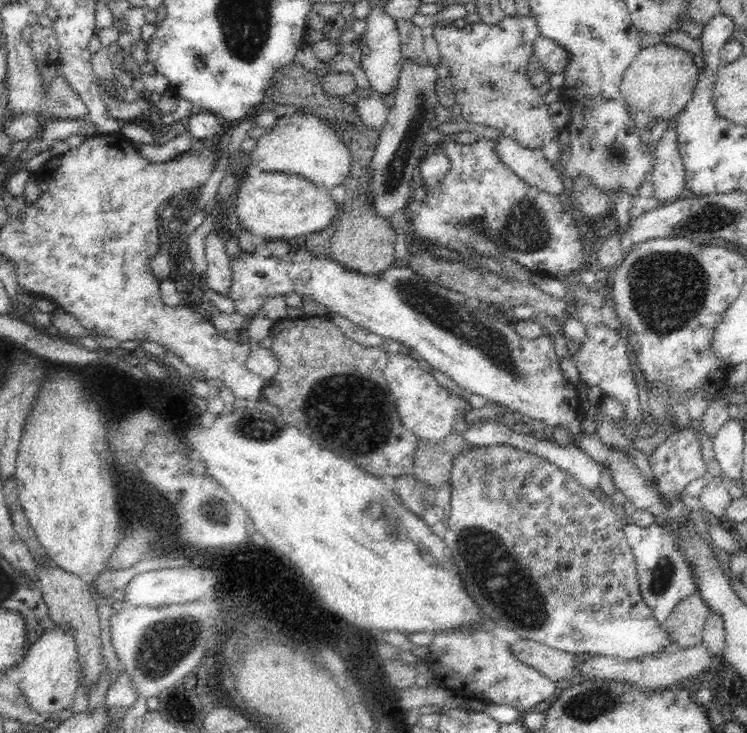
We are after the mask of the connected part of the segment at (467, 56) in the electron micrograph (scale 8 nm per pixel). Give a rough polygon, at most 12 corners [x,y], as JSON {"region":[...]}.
{"region":[[533,16],[438,23],[463,121],[526,149],[558,138],[527,77]]}

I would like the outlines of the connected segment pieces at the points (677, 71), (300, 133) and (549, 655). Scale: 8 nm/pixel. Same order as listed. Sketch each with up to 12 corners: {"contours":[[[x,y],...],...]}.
{"contours":[[[641,48],[622,101],[653,120],[676,118],[693,97],[692,53]],[[312,114],[278,116],[250,172],[291,173],[331,192],[350,150]],[[527,639],[510,645],[519,662],[554,683],[575,676],[575,654]]]}

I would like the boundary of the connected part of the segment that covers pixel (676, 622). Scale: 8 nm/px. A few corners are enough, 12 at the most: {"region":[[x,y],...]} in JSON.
{"region":[[698,592],[663,623],[678,649],[700,645],[711,610]]}

